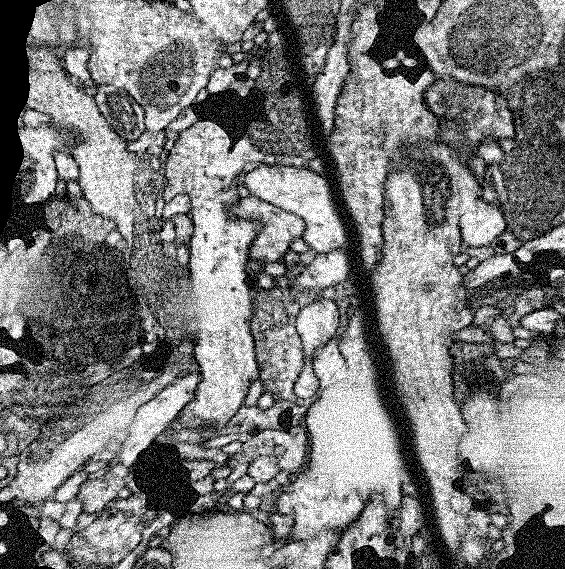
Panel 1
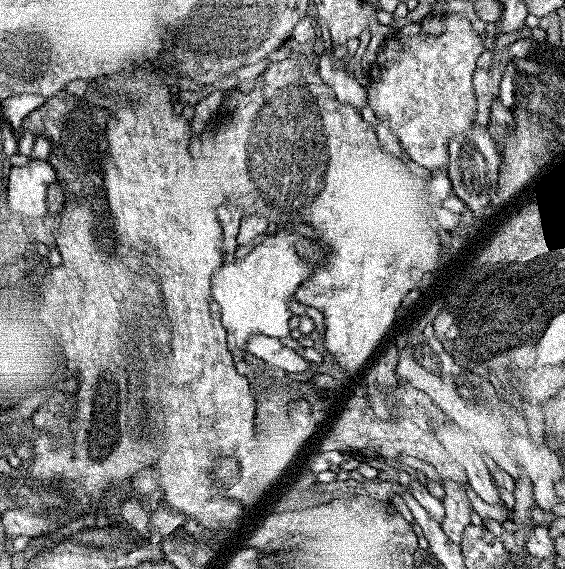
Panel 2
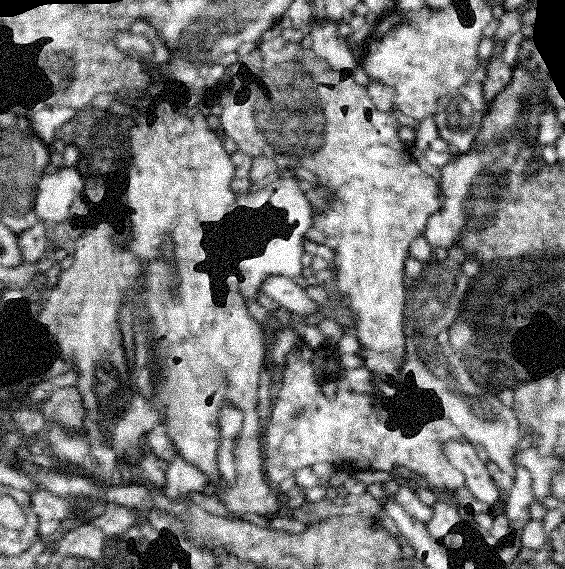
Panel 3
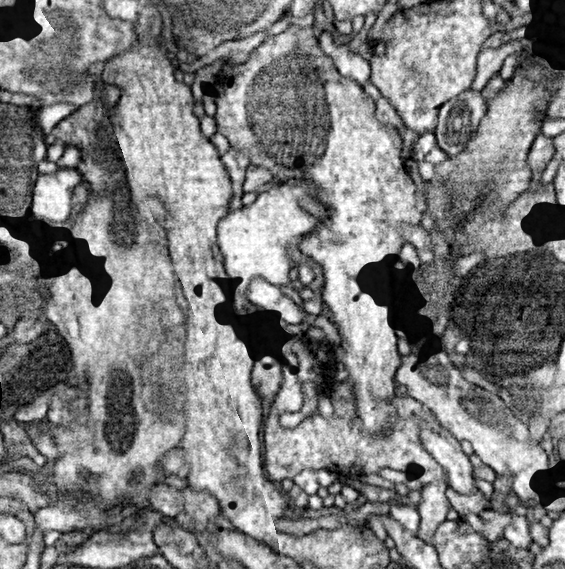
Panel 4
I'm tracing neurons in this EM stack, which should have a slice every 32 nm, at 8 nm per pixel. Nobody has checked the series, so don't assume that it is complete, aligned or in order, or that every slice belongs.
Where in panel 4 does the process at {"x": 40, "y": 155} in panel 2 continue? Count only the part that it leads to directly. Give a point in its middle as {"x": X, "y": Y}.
{"x": 72, "y": 157}

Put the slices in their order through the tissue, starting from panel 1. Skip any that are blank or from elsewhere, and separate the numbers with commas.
1, 4, 2, 3

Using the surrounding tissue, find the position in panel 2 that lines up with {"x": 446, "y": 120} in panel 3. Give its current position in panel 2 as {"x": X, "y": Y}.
{"x": 460, "y": 175}

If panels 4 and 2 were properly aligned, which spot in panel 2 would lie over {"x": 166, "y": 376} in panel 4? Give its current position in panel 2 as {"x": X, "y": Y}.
{"x": 152, "y": 393}

